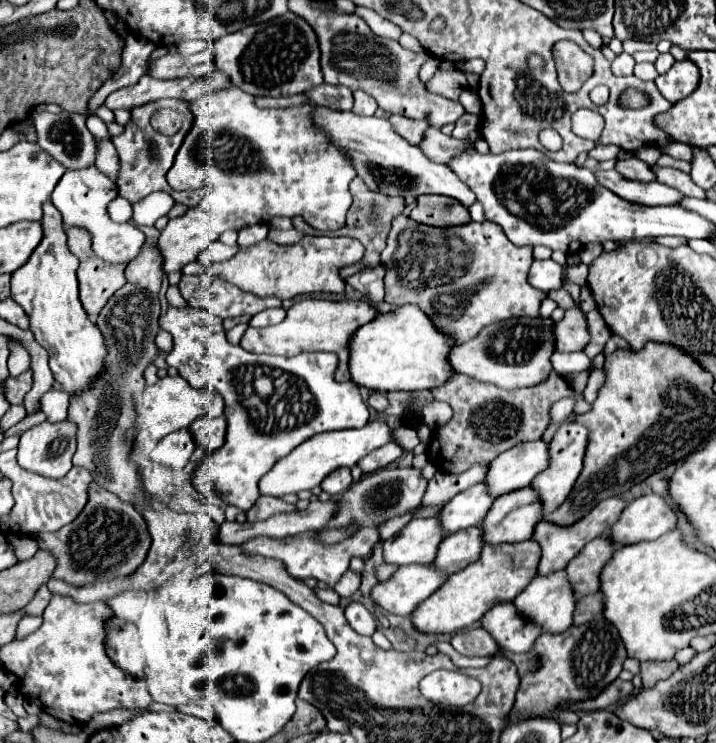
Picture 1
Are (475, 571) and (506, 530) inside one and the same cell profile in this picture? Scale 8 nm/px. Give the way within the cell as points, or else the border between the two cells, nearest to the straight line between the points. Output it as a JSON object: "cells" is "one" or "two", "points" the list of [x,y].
{"cells":"two","points":[[485,544],[489,544],[490,546],[499,546],[500,544],[515,544],[525,542],[531,539]]}

